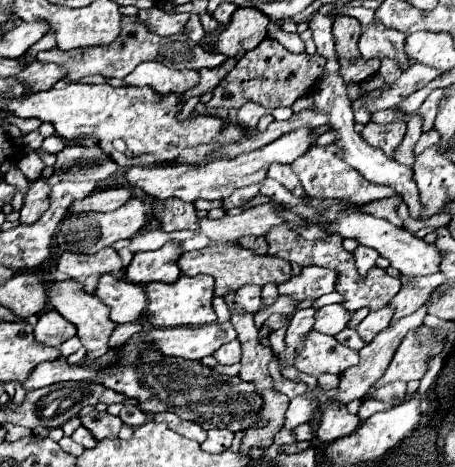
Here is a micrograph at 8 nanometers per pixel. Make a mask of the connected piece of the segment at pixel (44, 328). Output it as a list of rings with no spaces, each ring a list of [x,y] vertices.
[[[48,311],[40,315],[40,321],[34,327],[36,341],[48,347],[60,347],[66,339],[76,335],[76,329],[66,321],[58,311]]]

